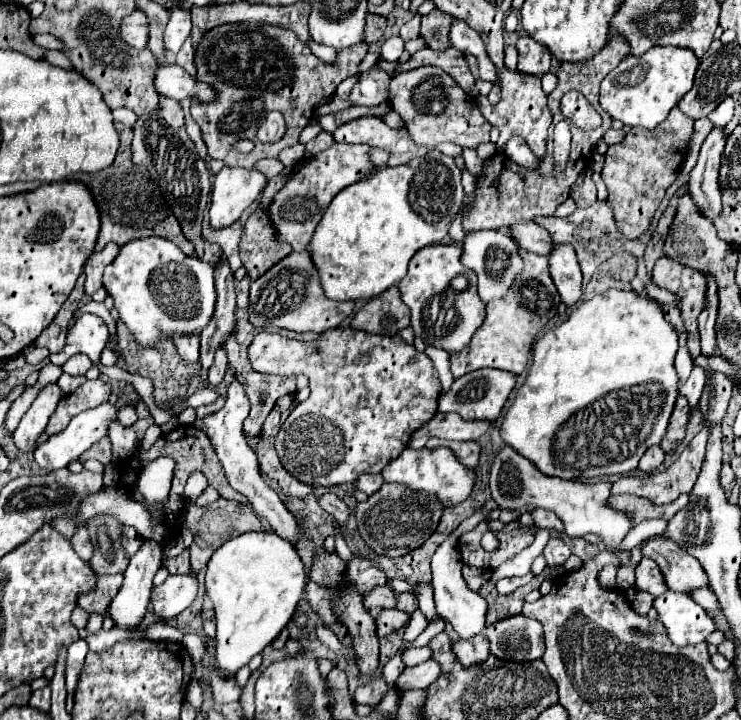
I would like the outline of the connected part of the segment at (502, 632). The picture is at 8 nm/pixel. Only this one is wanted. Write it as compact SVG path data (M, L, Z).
M524 615L486 627L484 637L490 641L490 651L506 661L534 661L544 653L542 625Z

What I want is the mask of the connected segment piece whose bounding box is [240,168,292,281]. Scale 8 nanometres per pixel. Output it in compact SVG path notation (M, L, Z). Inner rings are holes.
M284 168L280 175L276 175L274 179L268 181L264 193L262 193L262 199L260 203L256 205L256 209L248 215L246 223L244 223L244 235L242 235L242 241L240 241L240 259L242 259L242 265L248 269L248 275L250 279L258 279L262 273L266 273L274 263L278 263L282 257L286 257L286 253L290 253L290 245L286 245L284 241L280 241L278 237L278 231L276 227L272 225L272 219L270 219L270 203L274 199L274 193L278 193L278 189L282 189L286 183L288 183L288 177L291 173L291 170Z

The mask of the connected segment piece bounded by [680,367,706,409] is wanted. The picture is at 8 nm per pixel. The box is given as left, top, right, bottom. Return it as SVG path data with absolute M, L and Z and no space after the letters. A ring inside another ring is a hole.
M694 367L690 379L684 385L680 385L680 393L690 401L690 409L700 401L704 383L706 383L706 371L702 367Z

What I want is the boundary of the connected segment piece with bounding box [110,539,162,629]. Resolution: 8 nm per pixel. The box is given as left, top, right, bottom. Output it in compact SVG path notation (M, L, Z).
M142 539L140 549L130 559L128 569L124 571L124 583L122 583L118 595L114 597L114 601L110 603L110 617L114 619L116 627L120 627L120 629L134 629L134 627L138 627L138 623L142 621L142 617L146 613L148 601L150 601L152 579L154 579L154 575L156 575L160 565L162 565L162 547L154 539Z

